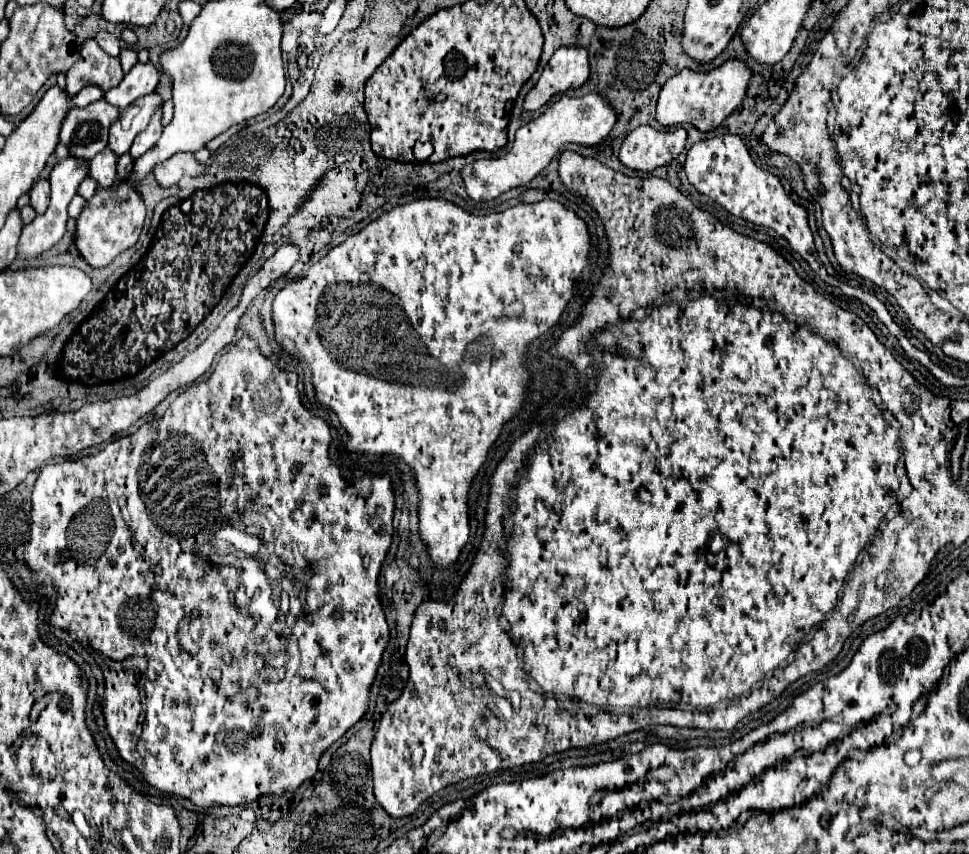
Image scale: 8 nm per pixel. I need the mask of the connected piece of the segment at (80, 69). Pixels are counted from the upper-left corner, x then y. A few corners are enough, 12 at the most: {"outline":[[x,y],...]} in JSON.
{"outline":[[84,40],[80,58],[66,72],[66,92],[88,84],[104,92],[124,78],[120,60],[94,40]]}

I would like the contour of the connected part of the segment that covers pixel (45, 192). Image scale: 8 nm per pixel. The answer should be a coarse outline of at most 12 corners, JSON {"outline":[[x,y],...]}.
{"outline":[[38,180],[30,190],[30,206],[42,214],[50,202],[50,182]]}

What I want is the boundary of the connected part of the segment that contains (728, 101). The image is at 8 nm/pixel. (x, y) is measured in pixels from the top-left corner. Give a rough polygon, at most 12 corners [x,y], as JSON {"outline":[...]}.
{"outline":[[750,68],[682,70],[662,86],[662,126],[710,132],[744,100]]}

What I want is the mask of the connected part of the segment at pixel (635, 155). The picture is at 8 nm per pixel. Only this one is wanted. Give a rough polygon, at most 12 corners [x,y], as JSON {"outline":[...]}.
{"outline":[[638,126],[620,146],[620,162],[638,172],[670,164],[686,130]]}

